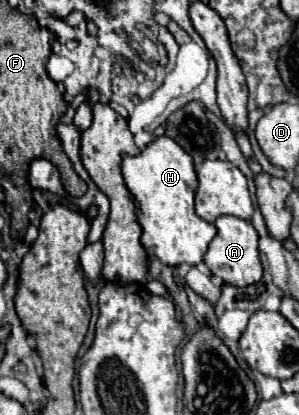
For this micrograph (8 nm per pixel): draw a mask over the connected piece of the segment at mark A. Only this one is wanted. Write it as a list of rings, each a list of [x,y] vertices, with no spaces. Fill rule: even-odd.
[[[219,216],[215,220],[217,234],[211,240],[207,254],[205,254],[205,264],[209,266],[213,276],[219,276],[225,284],[231,286],[249,286],[261,280],[263,276],[263,266],[259,260],[259,248],[257,248],[257,232],[251,222],[235,218],[235,216]]]

